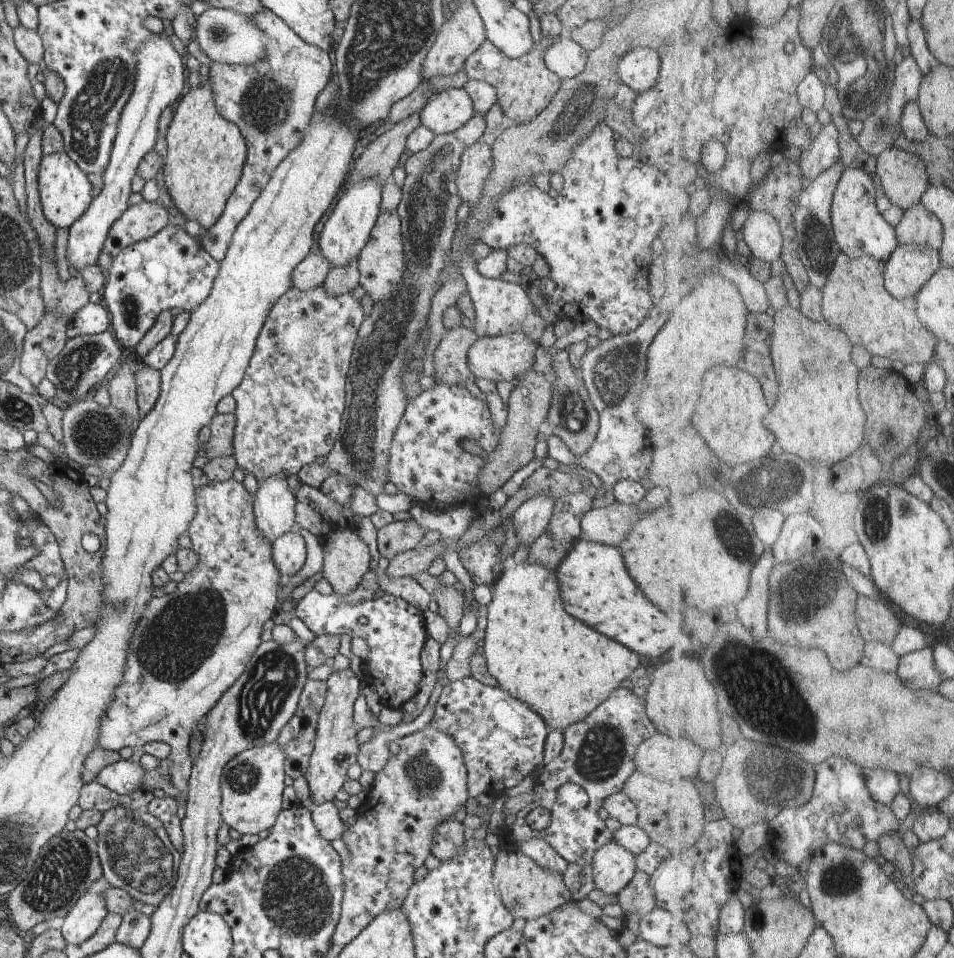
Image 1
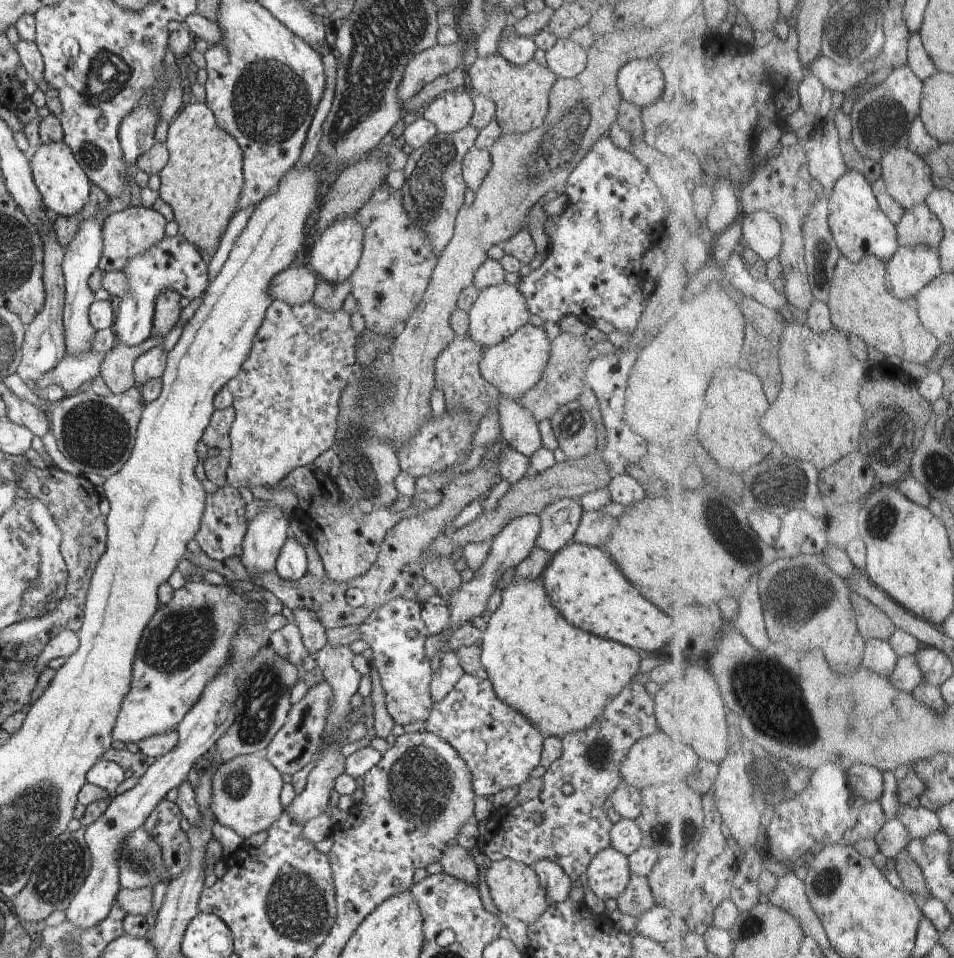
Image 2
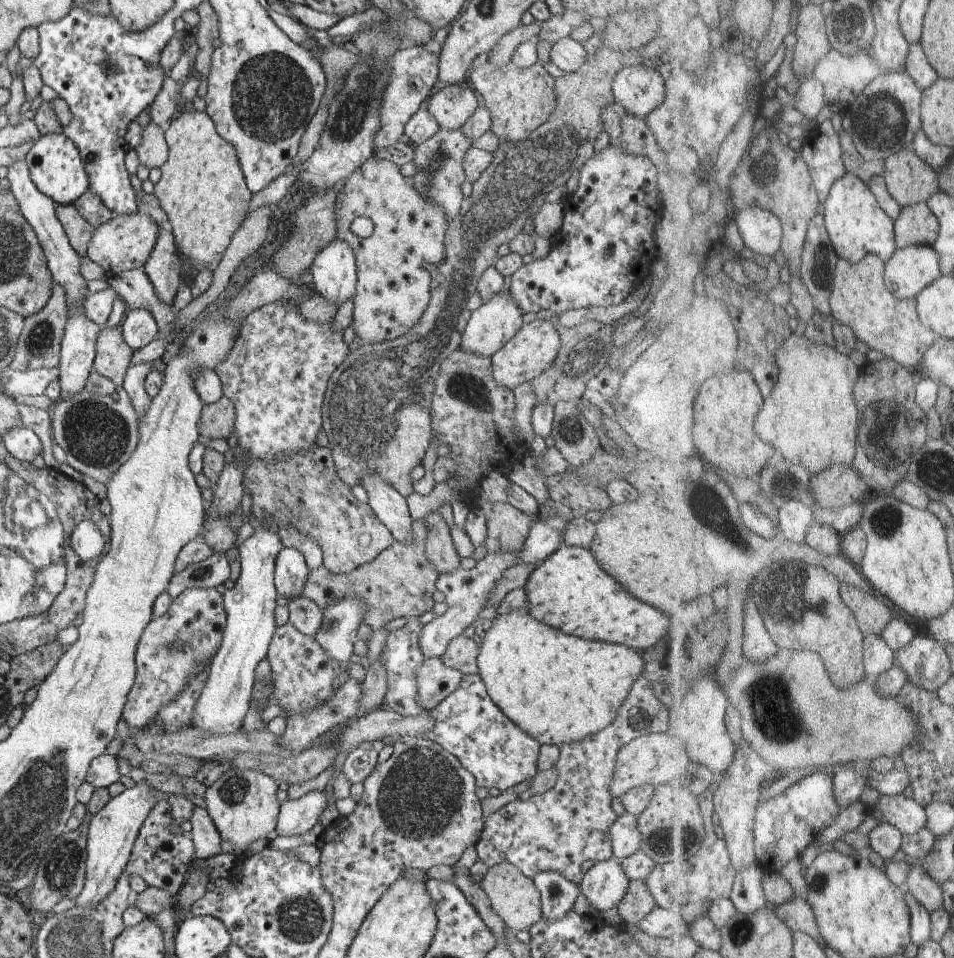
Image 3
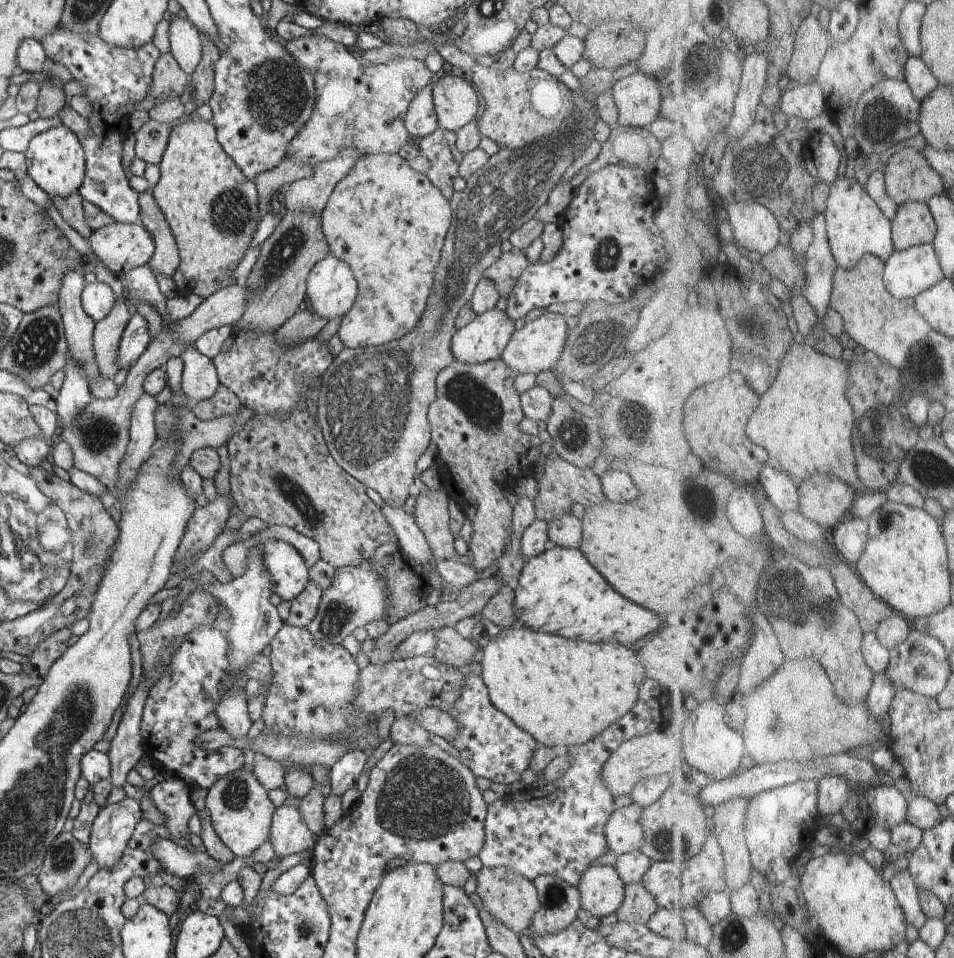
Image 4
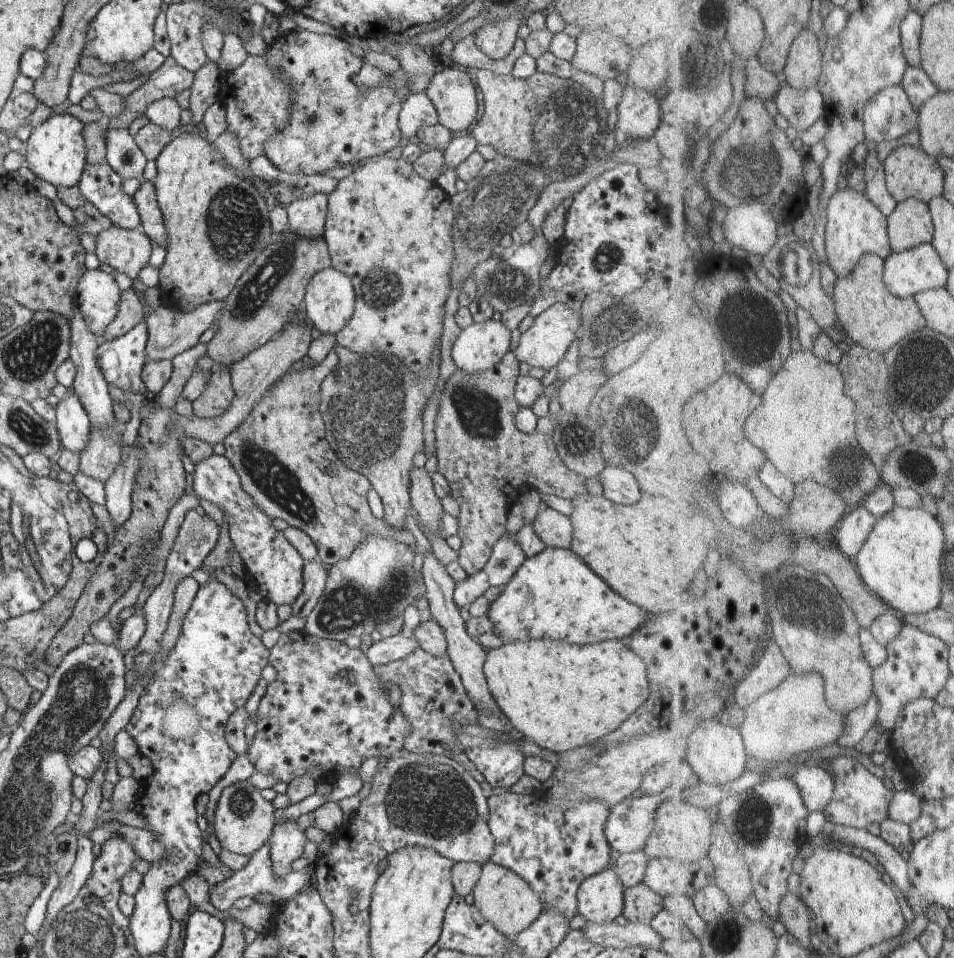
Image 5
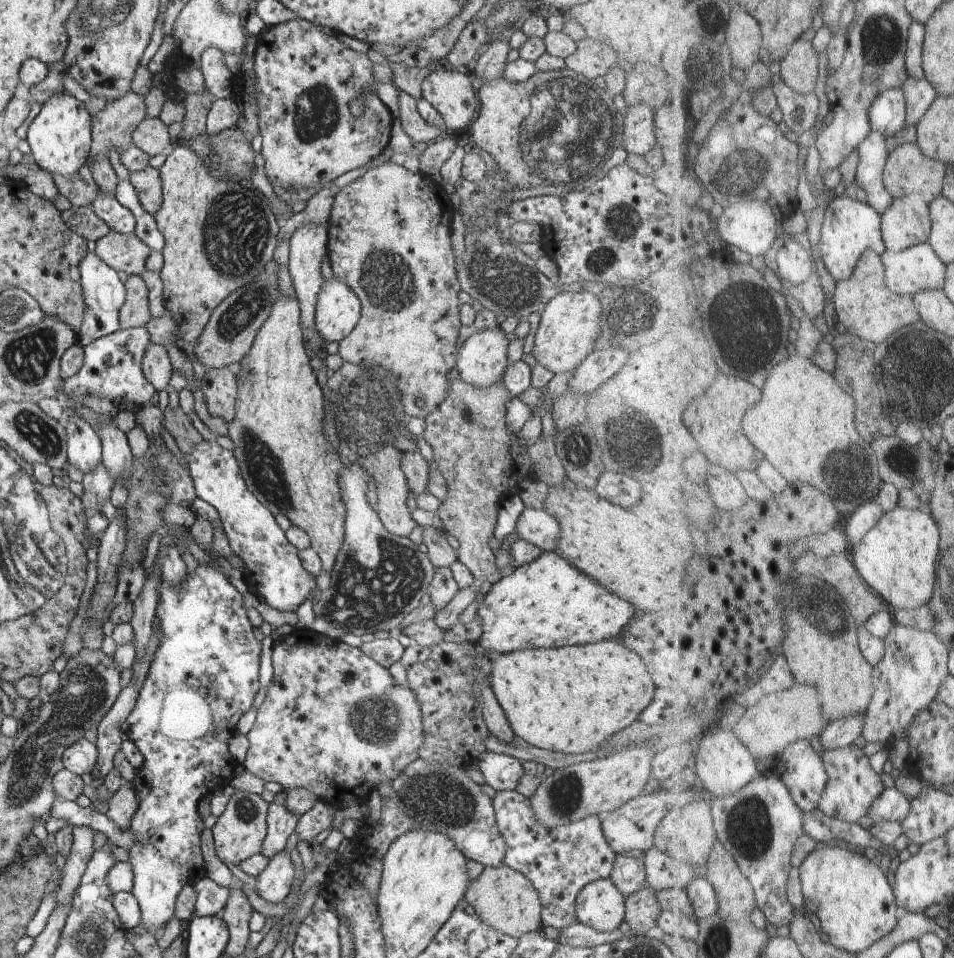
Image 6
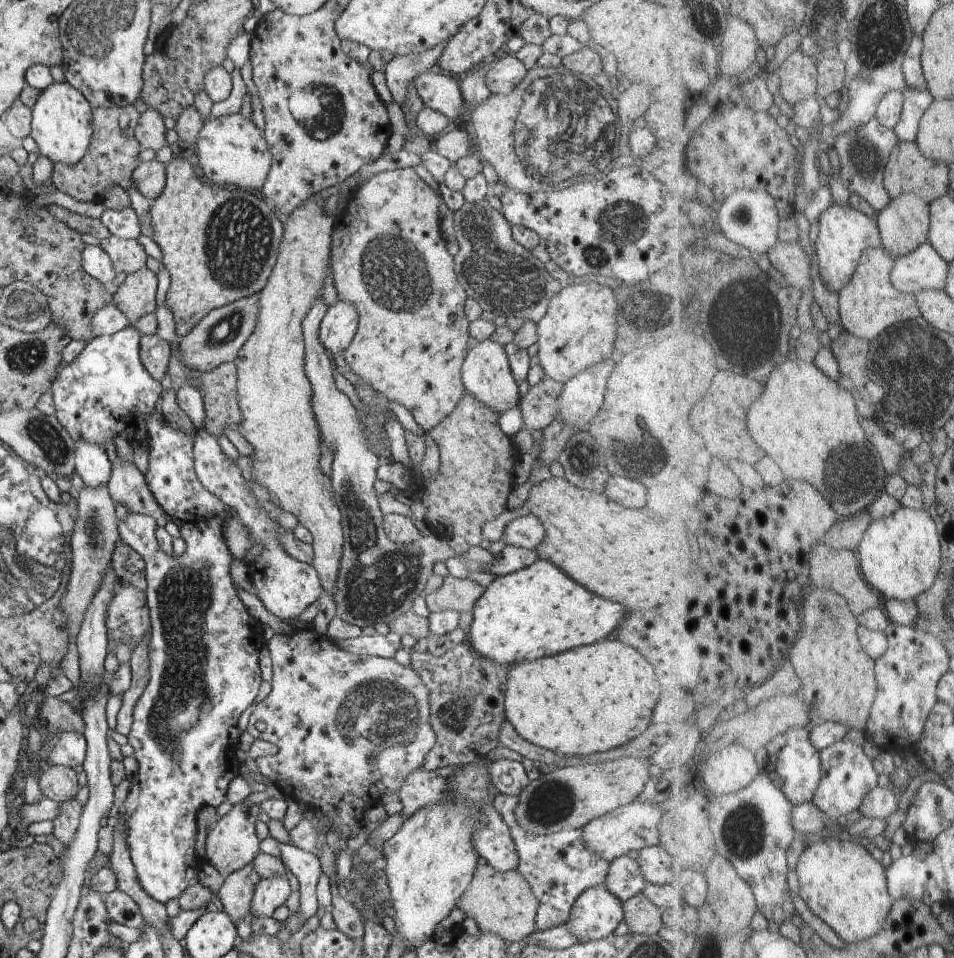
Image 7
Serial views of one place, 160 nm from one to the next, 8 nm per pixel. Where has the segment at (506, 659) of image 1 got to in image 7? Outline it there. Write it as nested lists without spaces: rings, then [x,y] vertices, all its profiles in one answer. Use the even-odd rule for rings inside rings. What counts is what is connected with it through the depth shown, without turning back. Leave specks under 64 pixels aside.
[[[620,636],[599,640],[598,642],[582,645],[551,657],[542,657],[535,661],[524,661],[509,668],[505,690],[505,718],[510,721],[517,733],[529,743],[548,750],[549,754],[557,753],[560,756],[582,756],[587,758],[594,752],[604,752],[623,746],[644,732],[650,714],[654,714],[656,703],[661,694],[660,683],[656,678],[653,666],[630,644],[623,642]]]

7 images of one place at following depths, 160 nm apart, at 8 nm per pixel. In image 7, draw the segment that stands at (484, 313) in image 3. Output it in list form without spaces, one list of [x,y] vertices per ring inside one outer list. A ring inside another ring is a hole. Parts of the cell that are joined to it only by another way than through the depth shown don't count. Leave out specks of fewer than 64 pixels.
[[[486,339],[469,350],[461,373],[466,392],[486,405],[491,411],[502,414],[520,404],[518,382],[512,374],[505,347],[499,343]]]

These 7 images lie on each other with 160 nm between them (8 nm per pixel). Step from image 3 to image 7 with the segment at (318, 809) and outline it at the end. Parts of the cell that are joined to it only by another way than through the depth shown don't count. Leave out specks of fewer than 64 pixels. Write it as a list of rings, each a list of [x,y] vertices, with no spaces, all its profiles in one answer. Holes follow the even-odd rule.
[[[274,875],[269,879],[261,878],[253,892],[250,915],[256,919],[270,918],[274,910],[288,900],[290,892],[286,877]]]

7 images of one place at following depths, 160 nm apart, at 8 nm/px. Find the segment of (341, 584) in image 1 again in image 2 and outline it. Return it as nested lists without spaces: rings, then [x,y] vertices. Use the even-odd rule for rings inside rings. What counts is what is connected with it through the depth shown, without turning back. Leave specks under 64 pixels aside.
[[[314,463],[291,470],[288,475],[281,481],[278,481],[273,487],[276,490],[290,490],[296,496],[298,504],[292,512],[290,520],[296,520],[305,527],[306,532],[308,532],[317,548],[318,554],[321,556],[325,574],[330,580],[336,580],[336,582],[348,582],[362,576],[377,559],[381,542],[387,535],[387,532],[405,517],[403,513],[378,508],[374,508],[372,512],[363,512],[357,503],[345,502],[336,481],[328,473],[314,465]]]

